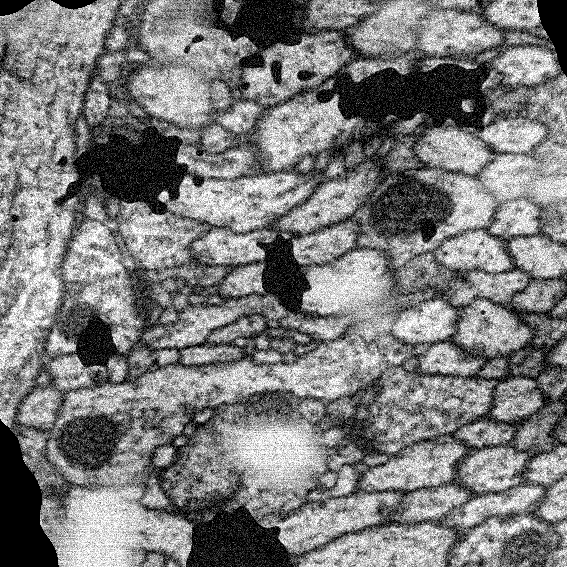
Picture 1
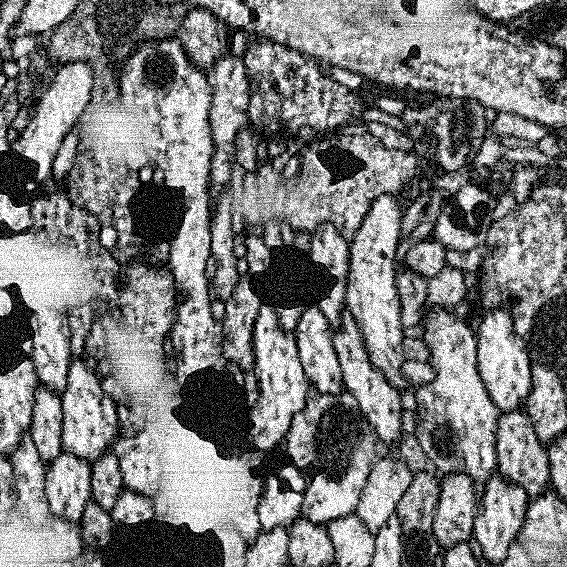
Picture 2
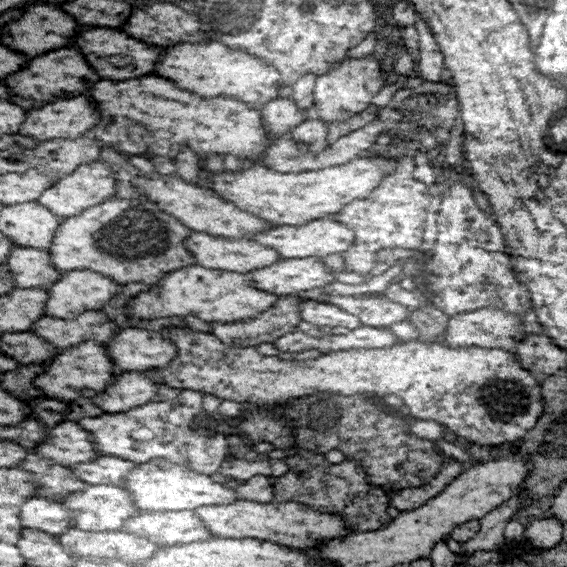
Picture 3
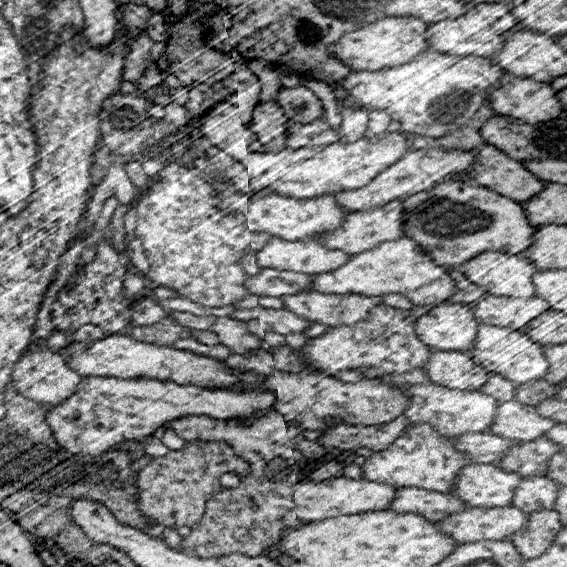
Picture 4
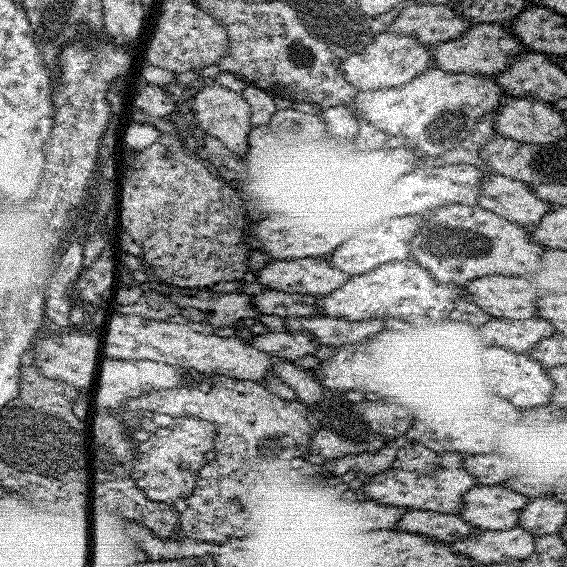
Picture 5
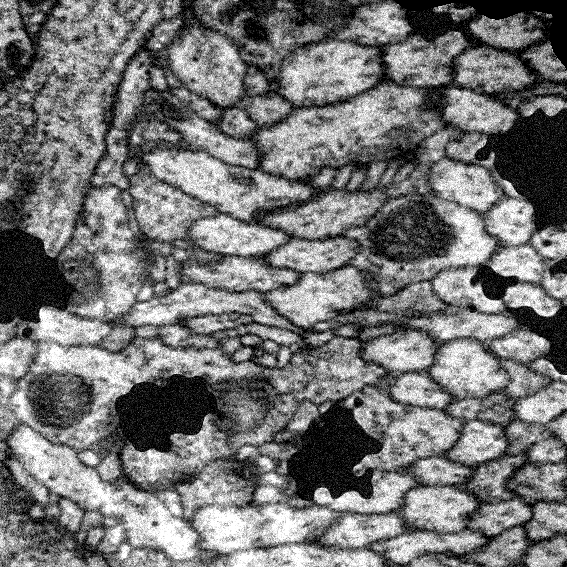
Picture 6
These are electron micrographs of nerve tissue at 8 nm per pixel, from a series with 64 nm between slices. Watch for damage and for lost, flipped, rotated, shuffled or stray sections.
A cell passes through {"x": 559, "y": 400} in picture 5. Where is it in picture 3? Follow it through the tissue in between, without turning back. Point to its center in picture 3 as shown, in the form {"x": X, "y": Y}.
{"x": 19, "y": 383}

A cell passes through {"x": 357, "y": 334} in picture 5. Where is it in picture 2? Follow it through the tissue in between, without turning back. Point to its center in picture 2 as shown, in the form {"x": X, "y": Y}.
{"x": 243, "y": 305}

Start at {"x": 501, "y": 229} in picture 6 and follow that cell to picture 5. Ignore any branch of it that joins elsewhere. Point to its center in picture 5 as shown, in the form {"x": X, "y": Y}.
{"x": 563, "y": 228}

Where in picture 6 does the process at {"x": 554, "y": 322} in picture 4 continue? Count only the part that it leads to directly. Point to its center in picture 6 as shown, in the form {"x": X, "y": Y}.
{"x": 523, "y": 346}

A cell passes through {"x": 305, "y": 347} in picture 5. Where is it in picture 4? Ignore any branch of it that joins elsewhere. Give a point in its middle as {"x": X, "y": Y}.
{"x": 267, "y": 320}

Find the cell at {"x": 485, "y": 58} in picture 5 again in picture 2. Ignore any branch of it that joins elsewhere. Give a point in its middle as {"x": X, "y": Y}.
{"x": 522, "y": 461}

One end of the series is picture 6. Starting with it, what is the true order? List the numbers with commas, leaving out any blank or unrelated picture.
6, 1, 3, 2, 4, 5

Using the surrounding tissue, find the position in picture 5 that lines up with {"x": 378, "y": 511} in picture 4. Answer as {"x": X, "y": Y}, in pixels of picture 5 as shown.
{"x": 371, "y": 532}

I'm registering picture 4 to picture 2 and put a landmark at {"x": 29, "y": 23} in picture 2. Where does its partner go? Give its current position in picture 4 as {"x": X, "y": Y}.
{"x": 15, "y": 549}

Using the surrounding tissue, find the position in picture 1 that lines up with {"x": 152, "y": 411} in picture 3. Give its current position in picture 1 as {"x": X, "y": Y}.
{"x": 437, "y": 382}

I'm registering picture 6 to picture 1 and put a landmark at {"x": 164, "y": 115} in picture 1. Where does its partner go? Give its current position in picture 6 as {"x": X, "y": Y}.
{"x": 200, "y": 94}

